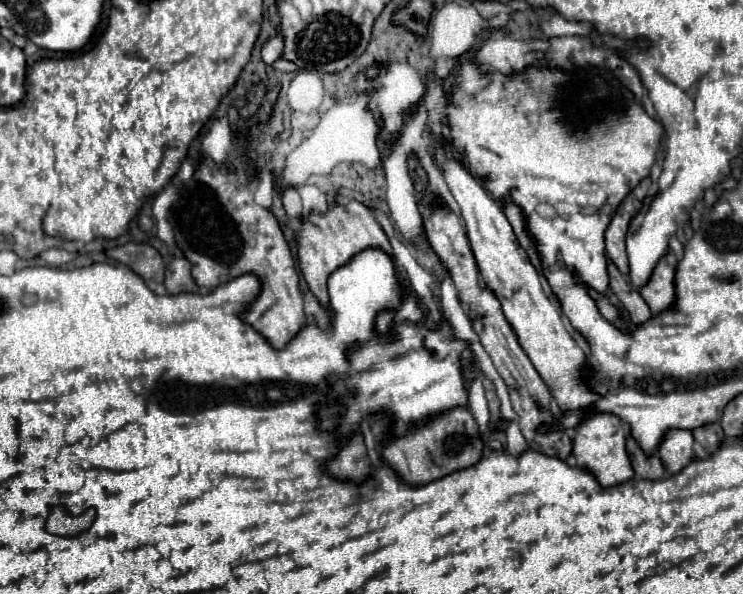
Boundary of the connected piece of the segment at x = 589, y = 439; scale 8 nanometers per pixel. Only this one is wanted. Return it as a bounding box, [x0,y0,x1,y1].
[574,413,634,487]

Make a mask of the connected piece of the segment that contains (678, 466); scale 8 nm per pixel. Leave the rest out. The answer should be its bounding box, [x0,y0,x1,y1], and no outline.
[658,429,694,475]

